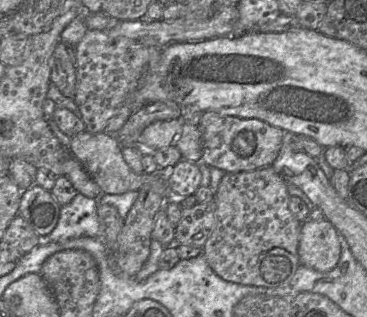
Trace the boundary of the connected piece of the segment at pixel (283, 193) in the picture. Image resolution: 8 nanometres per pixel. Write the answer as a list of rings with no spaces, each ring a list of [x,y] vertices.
[[[271,166],[254,171],[227,172],[214,196],[216,224],[203,248],[203,254],[222,279],[245,286],[278,287],[287,283],[300,266],[298,245],[302,222],[289,210],[288,184]]]

